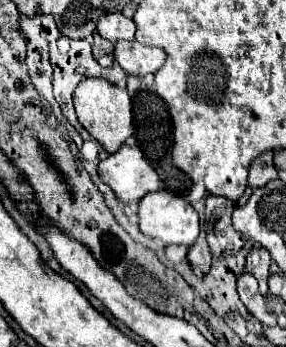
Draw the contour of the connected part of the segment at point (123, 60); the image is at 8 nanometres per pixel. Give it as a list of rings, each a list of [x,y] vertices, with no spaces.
[[[119,41],[115,45],[115,61],[123,67],[127,75],[143,77],[147,73],[155,73],[165,63],[165,51],[159,47],[147,47],[139,41]]]

